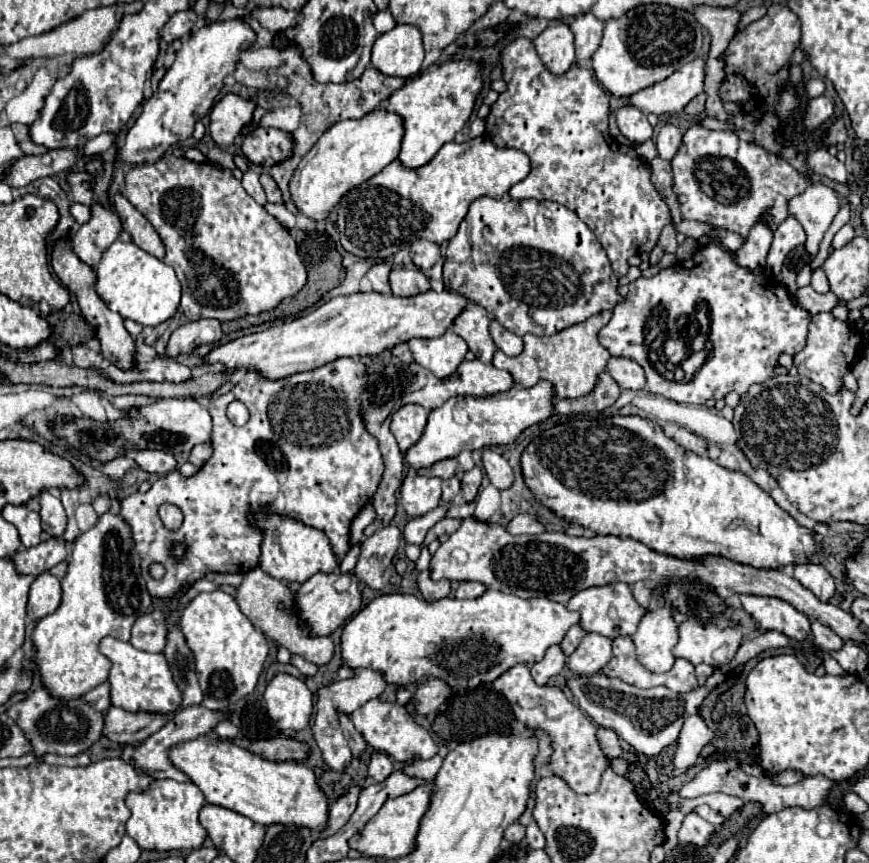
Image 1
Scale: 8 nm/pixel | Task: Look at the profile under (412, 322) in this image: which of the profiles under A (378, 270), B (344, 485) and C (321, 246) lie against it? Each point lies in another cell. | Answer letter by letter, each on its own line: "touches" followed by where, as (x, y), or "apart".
A: touches (380, 293)
B: touches (302, 371)
C: touches (290, 318)

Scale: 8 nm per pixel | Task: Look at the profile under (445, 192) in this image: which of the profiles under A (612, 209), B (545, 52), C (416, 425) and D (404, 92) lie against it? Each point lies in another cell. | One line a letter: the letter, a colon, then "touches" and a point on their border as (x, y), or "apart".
A: touches (517, 150)
B: apart
C: apart
D: touches (427, 161)

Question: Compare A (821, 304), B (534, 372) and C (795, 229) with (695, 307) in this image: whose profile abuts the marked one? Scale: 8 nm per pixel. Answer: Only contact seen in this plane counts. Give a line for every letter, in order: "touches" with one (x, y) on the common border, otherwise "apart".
A: touches (800, 305)
B: touches (598, 335)
C: touches (769, 274)

